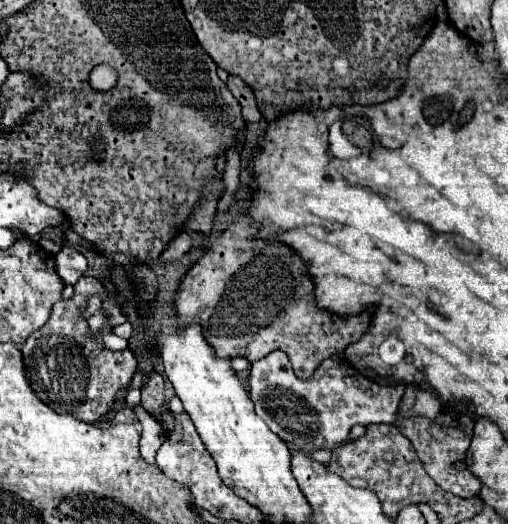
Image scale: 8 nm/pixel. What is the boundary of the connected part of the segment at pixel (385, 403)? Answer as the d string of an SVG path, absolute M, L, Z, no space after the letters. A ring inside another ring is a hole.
M276 350L252 364L248 386L248 396L254 402L256 414L280 440L294 444L302 452L348 442L350 428L356 424L368 426L374 422L394 422L404 394L404 386L378 386L364 378L342 356L324 360L308 380L300 380L282 350Z

